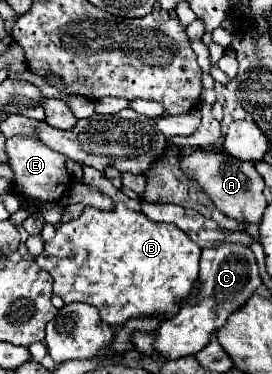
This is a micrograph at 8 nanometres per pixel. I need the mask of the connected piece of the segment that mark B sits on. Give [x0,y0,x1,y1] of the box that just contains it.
[35,203,199,327]

